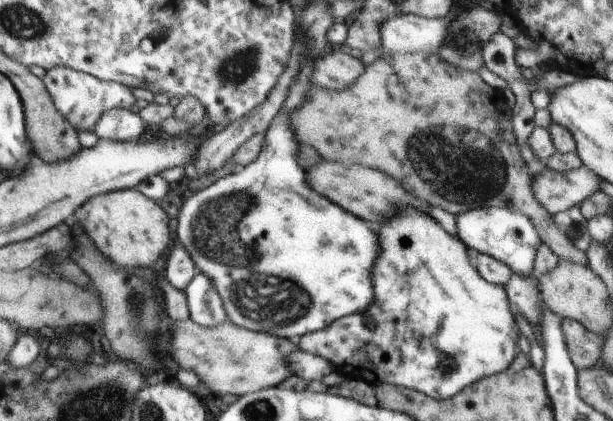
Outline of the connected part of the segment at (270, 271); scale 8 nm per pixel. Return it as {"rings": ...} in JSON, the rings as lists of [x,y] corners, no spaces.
{"rings":[[[307,55],[307,60],[303,61],[303,67],[295,83],[291,86],[287,101],[266,132],[265,145],[259,157],[248,166],[239,169],[231,175],[222,177],[208,188],[189,193],[190,196],[186,194],[175,224],[175,234],[179,240],[178,242],[184,245],[184,248],[190,253],[200,272],[204,273],[217,288],[224,301],[228,320],[248,330],[268,333],[291,340],[296,346],[299,346],[301,338],[305,334],[325,329],[333,322],[349,314],[362,313],[374,302],[374,286],[372,286],[371,274],[378,254],[380,254],[378,252],[380,242],[378,242],[378,236],[372,232],[373,225],[367,224],[364,220],[342,210],[342,207],[338,203],[333,203],[328,197],[312,190],[307,182],[308,172],[298,162],[299,146],[304,144],[297,138],[297,134],[291,126],[291,114],[305,103],[309,90],[314,86],[311,82],[311,74],[315,67],[315,60]]]}

